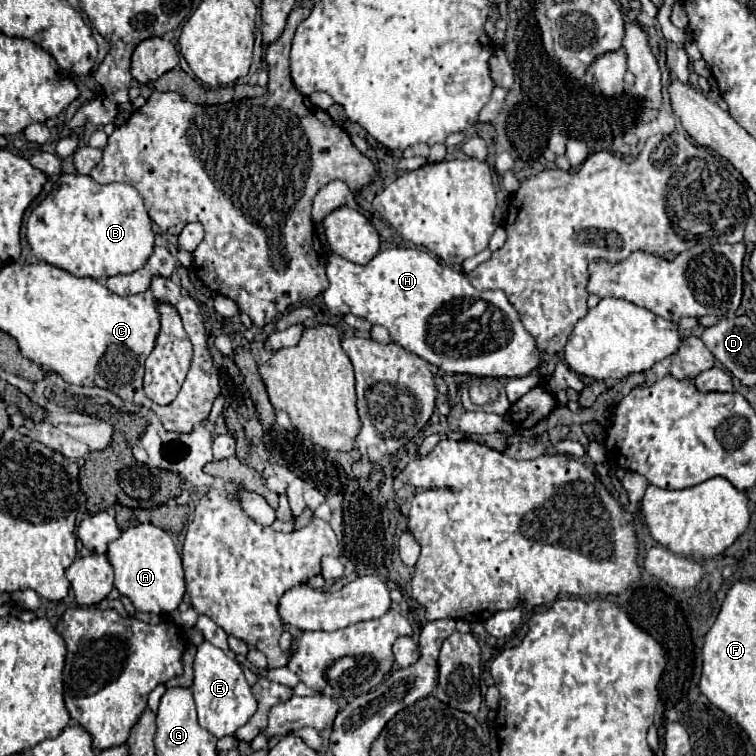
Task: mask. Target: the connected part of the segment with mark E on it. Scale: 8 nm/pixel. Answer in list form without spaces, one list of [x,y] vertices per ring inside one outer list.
[[[204,641],[198,645],[198,653],[194,657],[194,685],[192,685],[196,709],[200,715],[200,725],[208,729],[214,737],[234,735],[238,727],[248,723],[248,719],[256,713],[256,699],[246,683],[246,677],[236,659],[230,659],[222,649]]]

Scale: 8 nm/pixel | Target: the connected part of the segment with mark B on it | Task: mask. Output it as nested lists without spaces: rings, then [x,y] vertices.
[[[60,175],[60,187],[30,213],[26,239],[40,261],[92,279],[138,271],[154,251],[152,219],[140,193],[124,183],[98,185],[86,175]]]

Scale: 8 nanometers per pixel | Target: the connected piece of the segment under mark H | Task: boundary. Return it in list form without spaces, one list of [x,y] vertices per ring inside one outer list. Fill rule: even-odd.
[[[392,247],[380,251],[368,265],[356,265],[342,259],[340,255],[332,255],[326,265],[326,275],[330,279],[330,287],[324,291],[324,303],[330,315],[344,317],[348,313],[354,313],[374,325],[386,327],[394,343],[422,357],[430,365],[436,365],[444,373],[468,373],[478,377],[526,377],[540,367],[540,351],[536,347],[536,341],[522,327],[520,317],[506,295],[502,291],[476,291],[462,271],[444,265],[428,251]],[[462,301],[484,301],[486,311],[478,317],[456,323],[456,315],[458,311],[462,311]]]

